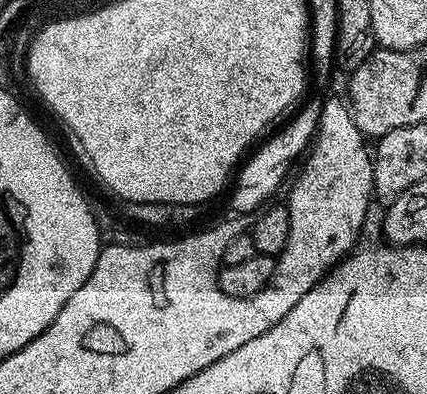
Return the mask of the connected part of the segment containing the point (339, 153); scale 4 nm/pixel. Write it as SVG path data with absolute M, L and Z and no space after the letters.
M325 98L322 101L322 115L319 116L316 137L313 138L309 159L301 170L301 175L293 182L289 190L289 231L287 244L281 254L276 255L280 266L293 266L293 303L299 304L315 284L342 261L358 245L361 225L369 214L369 201L374 201L373 193L373 155L370 147L365 147L366 135L355 124L348 101L341 98Z

